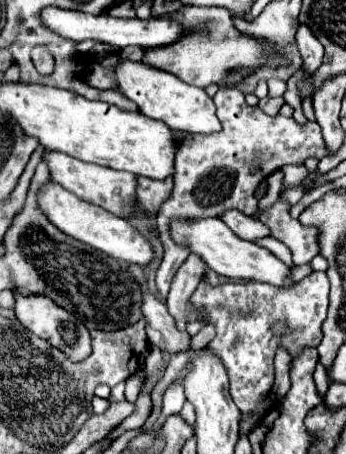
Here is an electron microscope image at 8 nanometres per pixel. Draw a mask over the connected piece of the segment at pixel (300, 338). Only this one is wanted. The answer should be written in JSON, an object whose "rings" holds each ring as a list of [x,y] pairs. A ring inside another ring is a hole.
{"rings":[[[311,272],[297,284],[297,290],[273,290],[273,286],[265,286],[261,282],[247,282],[247,284],[219,284],[209,286],[201,282],[193,296],[189,298],[197,318],[203,320],[207,314],[207,322],[215,326],[215,338],[209,342],[209,350],[219,356],[223,362],[231,396],[237,408],[241,410],[241,432],[249,436],[261,416],[267,414],[269,404],[263,400],[275,382],[275,352],[277,348],[285,348],[293,358],[301,354],[303,348],[317,348],[321,342],[321,324],[327,318],[329,306],[329,278],[325,272]],[[277,322],[285,322],[287,332],[279,334],[273,330]]]}

